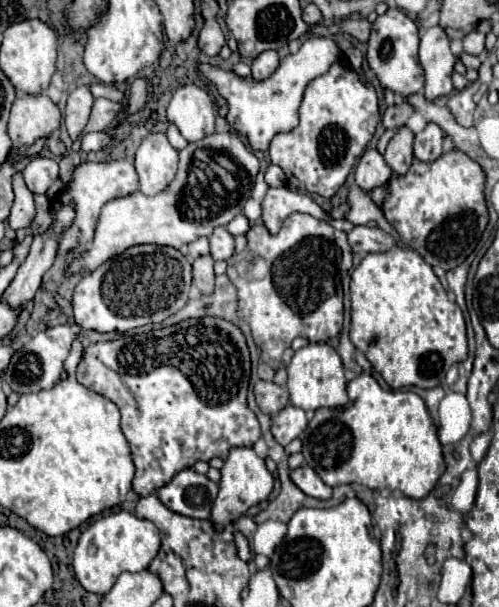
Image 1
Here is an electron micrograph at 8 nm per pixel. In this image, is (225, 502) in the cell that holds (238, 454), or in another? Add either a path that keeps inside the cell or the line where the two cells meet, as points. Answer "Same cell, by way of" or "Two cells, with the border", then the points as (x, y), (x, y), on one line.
Same cell, by way of (236, 492)

